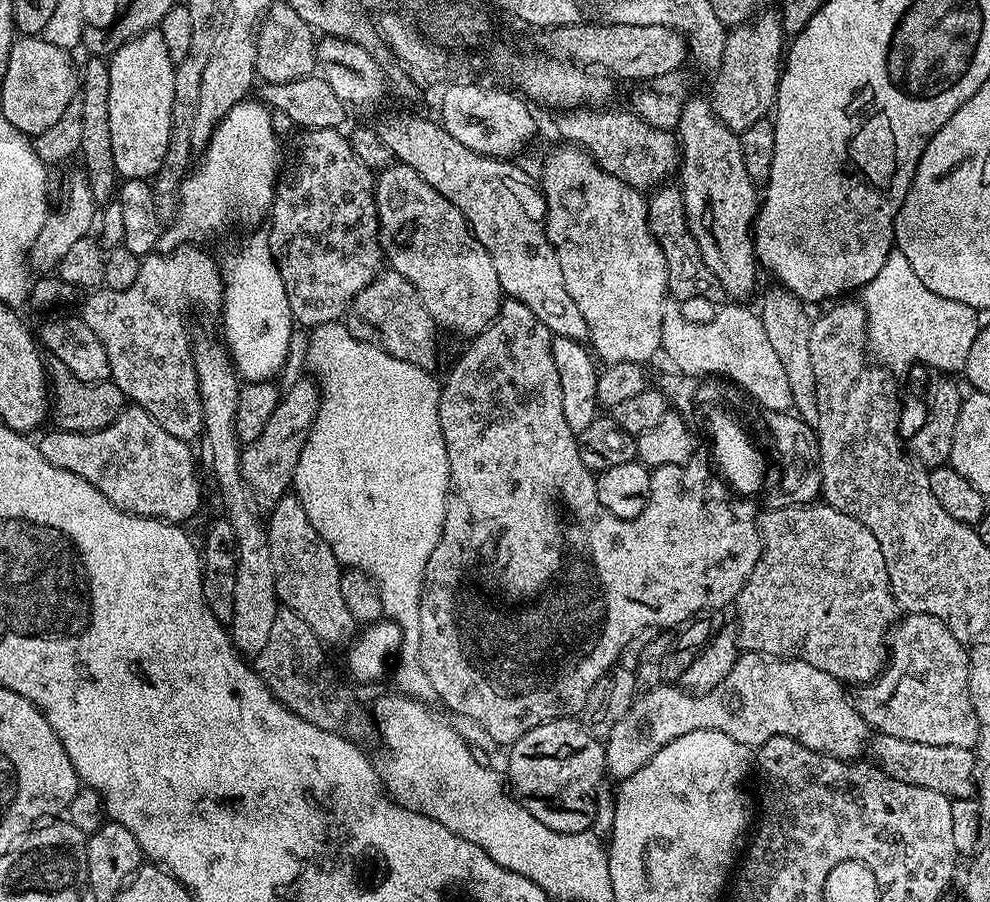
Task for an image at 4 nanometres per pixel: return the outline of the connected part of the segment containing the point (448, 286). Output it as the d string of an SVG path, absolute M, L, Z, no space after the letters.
M393 162L375 177L376 217L380 220L380 246L384 249L387 267L402 274L406 282L418 290L426 310L441 329L449 328L460 336L477 336L500 312L502 293L494 261L482 242L472 233L466 218L438 190L427 184L410 166Z

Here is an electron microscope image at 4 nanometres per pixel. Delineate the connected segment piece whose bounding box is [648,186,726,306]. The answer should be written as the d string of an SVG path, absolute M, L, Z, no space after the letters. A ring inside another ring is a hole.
M659 187L648 200L648 225L666 258L668 296L676 300L709 300L712 306L719 305L726 296L724 287L718 282L718 278L714 278L706 262L702 262L698 242L694 242L692 232L688 229L683 193L677 187L670 187Z

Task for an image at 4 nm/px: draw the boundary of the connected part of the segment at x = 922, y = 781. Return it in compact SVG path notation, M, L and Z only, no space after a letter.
M883 734L871 741L870 752L871 748L880 771L898 782L922 786L952 800L967 800L973 795L973 749L962 746L926 746L926 742L906 742Z

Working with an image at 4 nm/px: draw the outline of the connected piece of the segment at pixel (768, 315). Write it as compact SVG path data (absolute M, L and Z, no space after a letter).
M772 286L764 296L758 315L765 327L770 346L776 350L782 370L786 374L786 380L790 383L793 407L800 418L812 424L817 418L816 383L810 357L809 334L812 329L812 318L806 311L808 310L803 301L797 299L792 292L779 286Z

